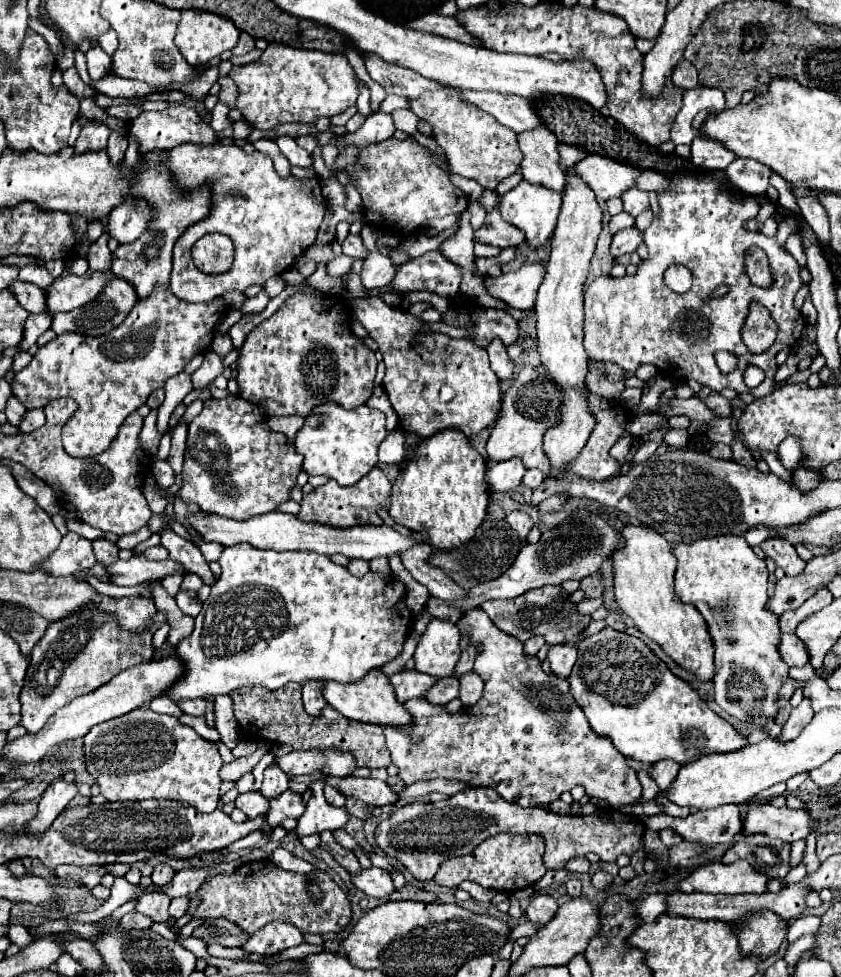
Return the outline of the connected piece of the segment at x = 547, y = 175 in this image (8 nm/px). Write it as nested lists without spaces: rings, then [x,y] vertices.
[[[538,127],[536,131],[526,131],[526,133],[518,135],[518,145],[520,145],[520,151],[524,153],[524,159],[520,165],[522,177],[532,185],[542,185],[546,189],[562,193],[566,187],[566,173],[560,167],[560,153],[558,153],[556,135],[552,131],[548,131],[546,127]]]

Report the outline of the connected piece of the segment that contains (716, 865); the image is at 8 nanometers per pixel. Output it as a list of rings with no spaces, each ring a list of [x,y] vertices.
[[[716,861],[708,863],[708,865],[702,865],[702,867],[694,869],[688,877],[680,879],[678,881],[678,891],[682,891],[682,893],[702,891],[702,893],[724,893],[724,895],[764,893],[766,891],[766,883],[768,883],[768,877],[760,875],[758,871],[754,871],[746,861],[736,861],[736,863],[730,863],[730,865]]]

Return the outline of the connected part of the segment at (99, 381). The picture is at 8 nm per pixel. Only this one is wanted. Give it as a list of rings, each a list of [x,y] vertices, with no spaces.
[[[158,289],[148,299],[138,301],[128,313],[128,317],[124,319],[124,323],[112,329],[104,337],[82,337],[82,335],[66,333],[66,335],[52,339],[44,347],[40,347],[36,355],[32,357],[30,365],[18,371],[14,379],[10,381],[12,395],[18,401],[22,401],[26,409],[44,407],[48,401],[58,399],[58,397],[72,397],[78,403],[78,409],[68,419],[68,423],[62,427],[64,449],[72,457],[98,455],[100,451],[106,451],[106,447],[110,447],[110,441],[116,437],[122,421],[132,411],[136,411],[140,405],[144,405],[148,395],[154,389],[164,387],[166,379],[180,373],[186,367],[186,363],[194,355],[198,355],[202,349],[204,351],[210,349],[212,339],[214,339],[214,329],[226,309],[227,306],[222,298],[192,305],[192,303],[184,303],[176,299],[168,289]]]

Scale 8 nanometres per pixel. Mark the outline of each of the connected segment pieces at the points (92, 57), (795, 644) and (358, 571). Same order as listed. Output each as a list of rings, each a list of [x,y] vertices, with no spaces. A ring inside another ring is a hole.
[[[98,45],[90,48],[85,57],[89,76],[94,81],[102,78],[112,63],[111,56],[106,55]]]
[[[782,633],[780,653],[782,653],[782,659],[788,663],[788,667],[804,667],[810,663],[810,655],[806,655],[806,647],[804,643],[800,643],[796,635]]]
[[[352,559],[346,569],[348,569],[350,573],[354,573],[356,577],[362,577],[362,575],[366,575],[366,573],[370,571],[370,565],[368,565],[368,561],[364,561],[364,559]]]

